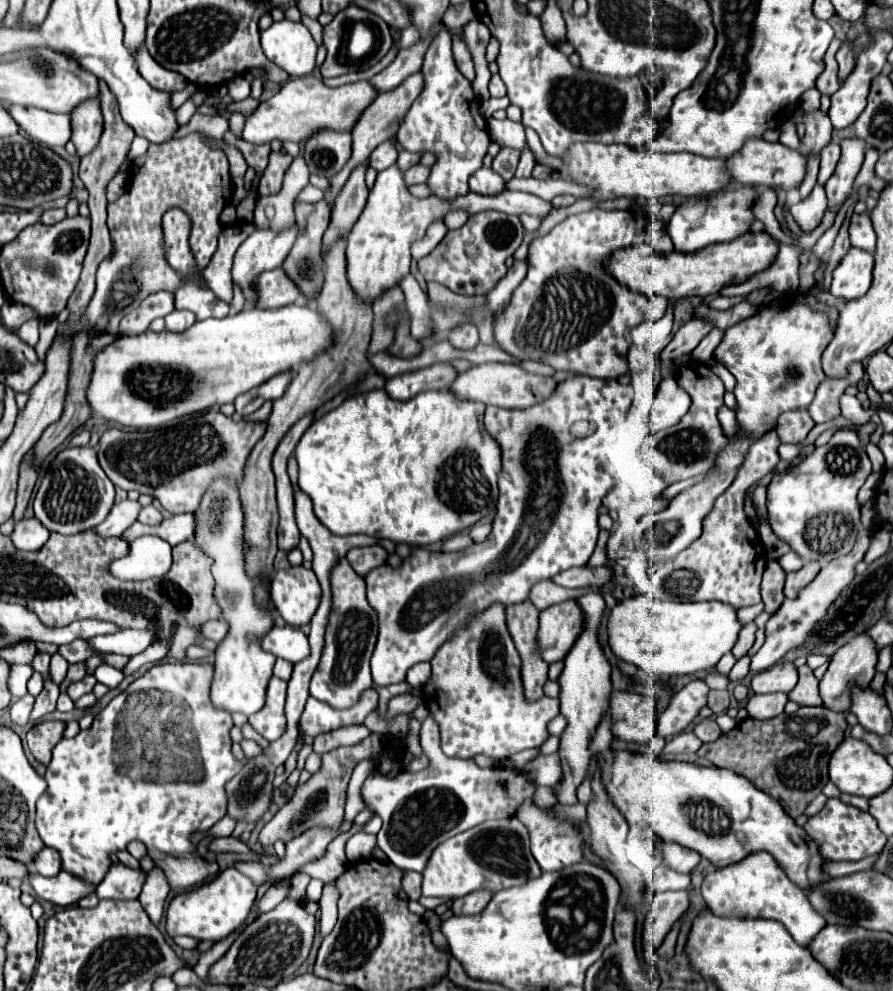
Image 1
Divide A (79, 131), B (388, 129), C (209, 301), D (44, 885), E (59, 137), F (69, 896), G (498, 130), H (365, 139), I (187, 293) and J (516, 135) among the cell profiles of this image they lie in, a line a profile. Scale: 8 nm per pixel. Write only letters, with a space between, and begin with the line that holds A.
A
B H
C I
D F
E
G J

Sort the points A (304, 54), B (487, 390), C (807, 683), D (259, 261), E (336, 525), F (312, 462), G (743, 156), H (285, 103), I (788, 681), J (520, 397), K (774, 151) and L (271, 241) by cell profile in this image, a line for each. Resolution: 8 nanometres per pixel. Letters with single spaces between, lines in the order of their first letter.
A
B J
C
D L
E F
G K
H
I

